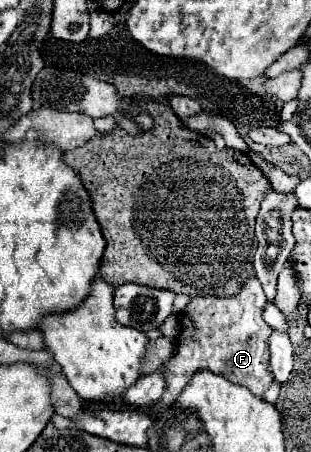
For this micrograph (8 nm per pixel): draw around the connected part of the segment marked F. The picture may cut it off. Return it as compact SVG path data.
M251 279L243 285L241 293L235 297L193 297L187 307L179 315L179 335L177 335L177 351L171 359L163 363L165 391L163 395L149 405L153 413L161 413L175 405L183 387L191 381L197 371L209 369L211 373L225 375L235 385L243 385L251 389L255 397L263 397L263 393L273 383L269 361L269 345L267 339L273 329L263 321L263 309L267 305L267 297L259 279Z

